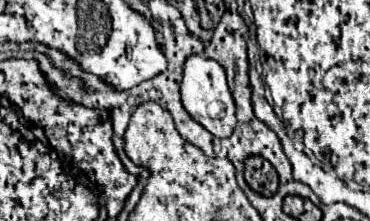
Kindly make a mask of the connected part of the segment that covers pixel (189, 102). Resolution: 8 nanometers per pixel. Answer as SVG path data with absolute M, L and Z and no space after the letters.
M190 55L184 61L184 79L180 85L180 93L182 93L184 109L192 115L194 121L198 121L202 127L206 127L214 137L224 139L224 137L232 135L232 131L236 127L234 99L226 85L226 73L218 61L202 57L202 55Z

